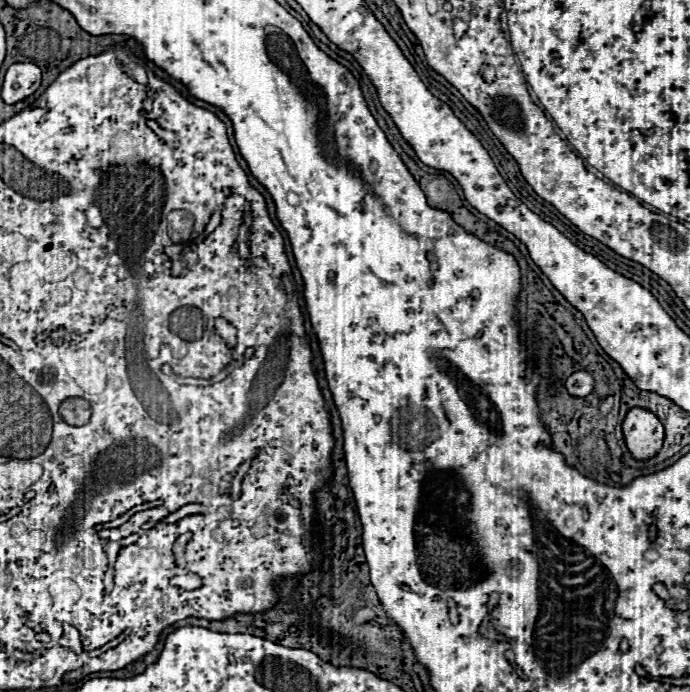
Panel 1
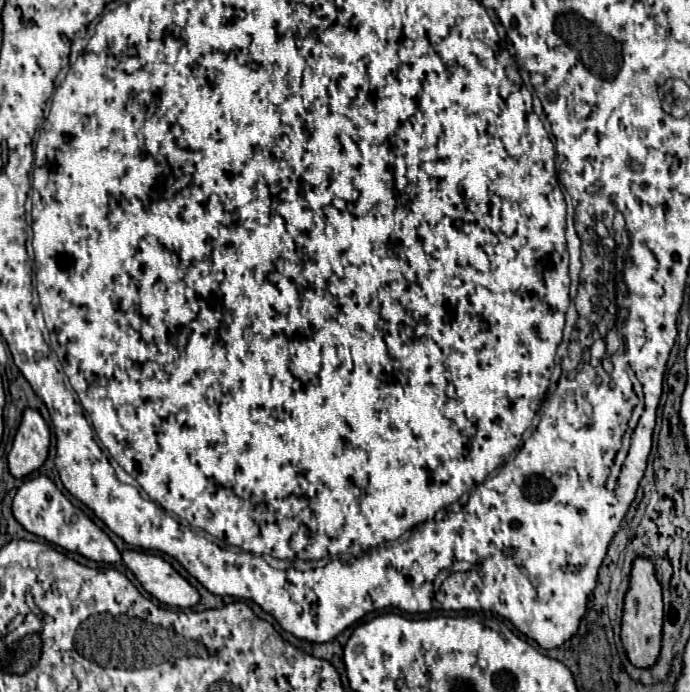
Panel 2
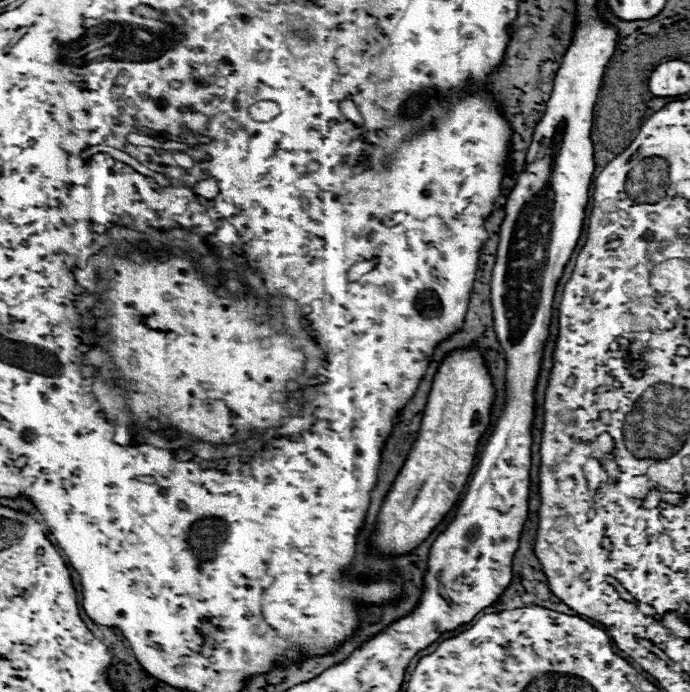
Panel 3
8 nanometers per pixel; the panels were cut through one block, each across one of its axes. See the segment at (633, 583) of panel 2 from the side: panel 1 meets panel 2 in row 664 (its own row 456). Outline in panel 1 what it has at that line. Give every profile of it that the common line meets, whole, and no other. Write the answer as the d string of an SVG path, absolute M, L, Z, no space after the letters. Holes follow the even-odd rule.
M630 408L622 422L622 430L634 458L652 458L662 448L664 426L656 414L646 408Z

